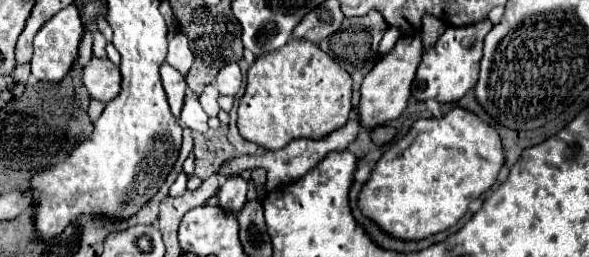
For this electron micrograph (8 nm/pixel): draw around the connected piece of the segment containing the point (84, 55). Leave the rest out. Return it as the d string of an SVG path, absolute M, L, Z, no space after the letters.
M85 32L83 40L81 40L81 46L79 46L79 58L77 58L75 64L79 64L79 66L87 66L89 64L91 56L93 56L91 54L91 44L93 44L93 36L89 32Z

